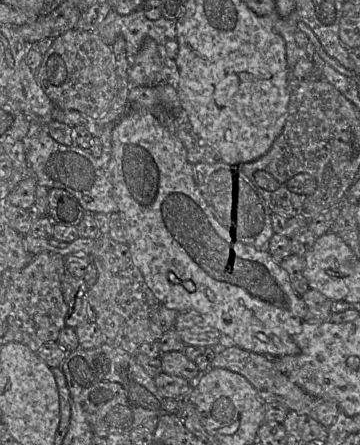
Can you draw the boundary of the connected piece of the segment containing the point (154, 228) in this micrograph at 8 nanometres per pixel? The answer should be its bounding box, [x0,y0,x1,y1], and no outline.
[110,108,323,357]

